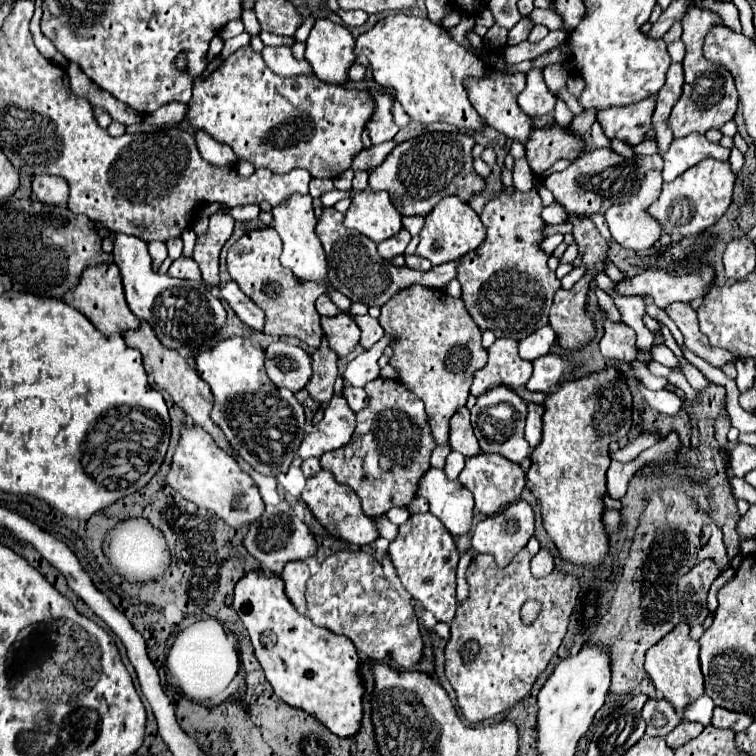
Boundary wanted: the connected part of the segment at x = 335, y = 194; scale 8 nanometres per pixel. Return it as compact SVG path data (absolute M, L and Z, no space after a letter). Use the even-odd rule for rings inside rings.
M334 188L333 190L323 194L320 197L320 200L324 207L332 207L338 201L343 200L345 198L349 198L349 197L350 197L350 192L341 191Z

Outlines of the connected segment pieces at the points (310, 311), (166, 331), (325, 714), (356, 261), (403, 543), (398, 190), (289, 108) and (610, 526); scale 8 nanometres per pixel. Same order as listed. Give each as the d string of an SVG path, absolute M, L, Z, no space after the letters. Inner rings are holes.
M275 228L251 230L243 238L239 238L227 254L227 268L231 278L239 284L239 288L265 312L265 334L273 336L295 336L305 344L319 348L323 330L319 324L319 312L315 310L315 300L325 292L321 282L299 282L293 272L287 272L279 264L281 240Z
M117 234L113 246L115 264L121 270L123 288L131 312L151 324L155 336L165 348L177 350L197 350L207 338L213 338L219 328L227 322L227 312L217 296L213 296L205 284L193 280L179 280L167 274L157 274L151 268L151 256L147 252L147 242L137 240L137 236Z
M259 570L247 572L237 586L233 608L255 648L255 656L273 686L275 694L289 706L317 714L337 736L353 736L361 726L363 684L359 678L359 656L351 640L315 626L307 616L299 614L283 590L277 574L265 576Z
M323 208L323 214L317 222L315 232L325 248L327 266L329 266L329 280L335 286L335 290L339 290L347 298L351 298L351 302L363 302L367 306L381 306L395 292L399 292L411 284L443 288L447 282L451 282L455 278L455 270L459 266L457 262L447 262L441 266L433 266L429 272L419 272L419 270L411 270L411 268L397 268L377 254L377 244L373 240L369 240L367 236L363 236L355 230L347 230L343 226L343 214L337 212L335 208Z
M411 514L405 524L399 526L397 538L389 546L389 558L401 578L405 590L423 604L425 610L433 612L437 622L449 624L455 616L457 596L455 596L455 572L459 562L459 552L453 536L447 528L431 514Z
M427 132L405 140L393 148L381 166L369 172L369 188L373 192L389 192L391 202L403 216L427 216L445 196L459 196L469 202L487 186L473 170L473 146L475 140L461 132Z
M241 48L209 76L195 78L185 120L193 130L203 130L217 142L231 146L237 160L249 160L255 168L269 168L277 174L305 168L313 178L337 178L351 166L353 156L363 150L361 132L371 120L371 112L375 112L375 100L365 90L345 90L303 76L281 78L265 66L259 52Z
M606 508L603 514L603 522L607 531L611 532L613 530L617 530L620 527L621 517L619 512Z

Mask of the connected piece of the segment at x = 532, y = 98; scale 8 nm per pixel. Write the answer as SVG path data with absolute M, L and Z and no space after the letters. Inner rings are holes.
M541 70L527 72L527 86L519 94L519 106L529 116L543 116L543 114L553 112L555 96L545 86Z

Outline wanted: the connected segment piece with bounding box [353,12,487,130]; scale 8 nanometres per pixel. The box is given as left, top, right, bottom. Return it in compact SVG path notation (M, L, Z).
M403 12L387 16L377 22L375 28L369 32L361 34L355 42L355 56L363 54L369 58L373 66L373 76L379 84L391 86L395 90L397 100L403 104L405 112L411 116L411 120L421 122L421 124L431 124L431 122L447 122L457 128L469 128L469 130L485 130L485 120L475 112L467 88L463 88L463 80L467 78L483 78L487 76L485 64L471 52L467 52L463 46L459 46L449 32L443 26L433 24L429 18L417 18L417 16L407 16Z

